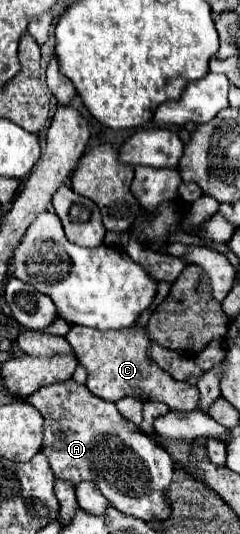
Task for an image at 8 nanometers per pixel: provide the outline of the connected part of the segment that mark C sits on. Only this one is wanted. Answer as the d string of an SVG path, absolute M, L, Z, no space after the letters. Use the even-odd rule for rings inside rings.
M73 325L65 339L75 349L75 357L87 369L87 387L105 401L119 401L125 395L137 395L141 401L163 401L175 411L193 411L199 405L197 385L175 381L155 361L147 357L151 339L145 329L119 329L119 331L97 331L89 327Z

